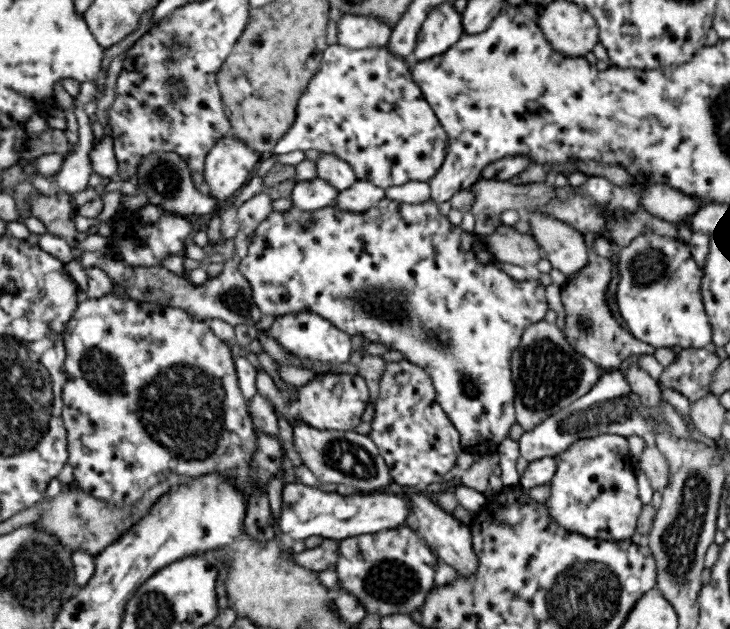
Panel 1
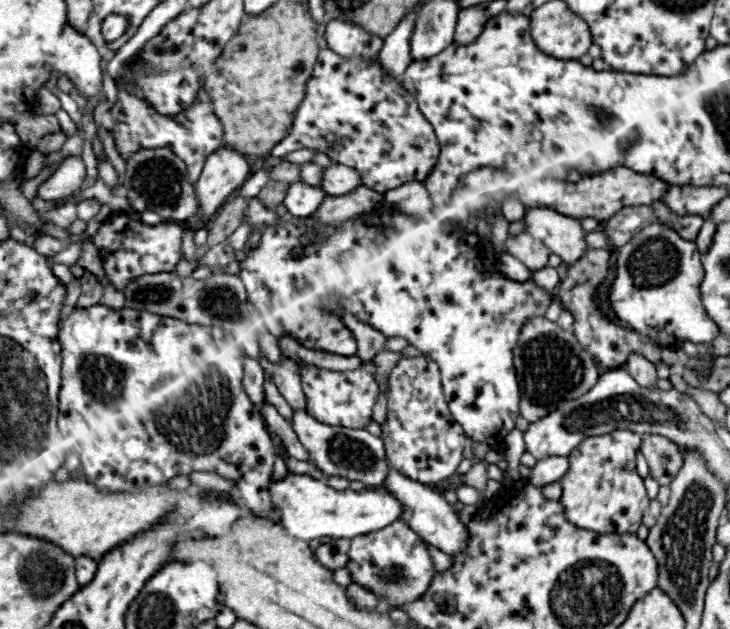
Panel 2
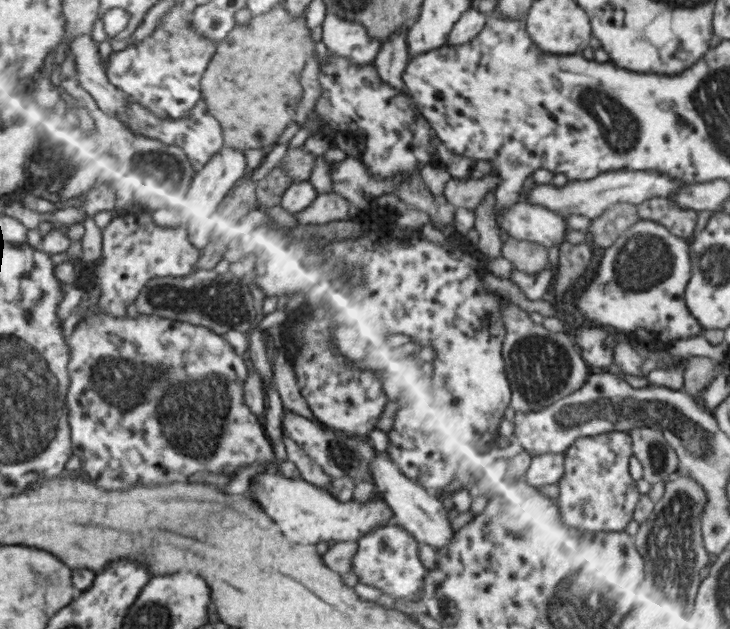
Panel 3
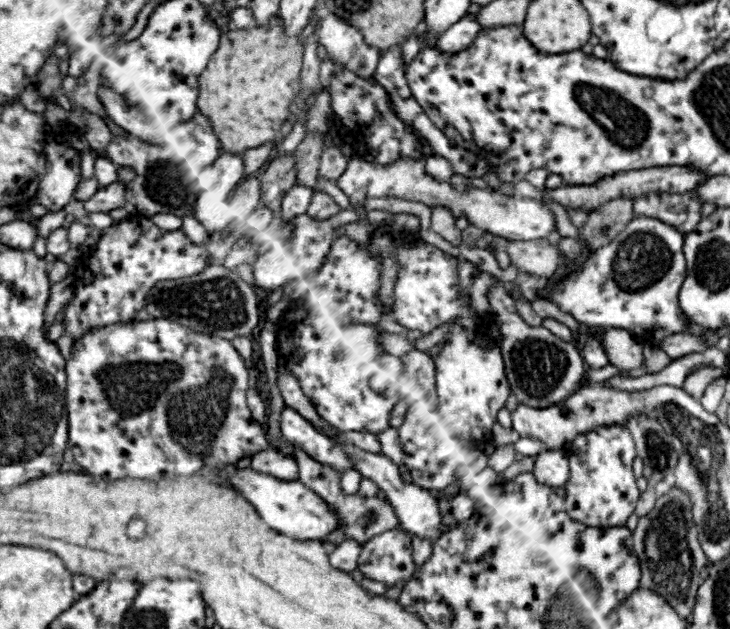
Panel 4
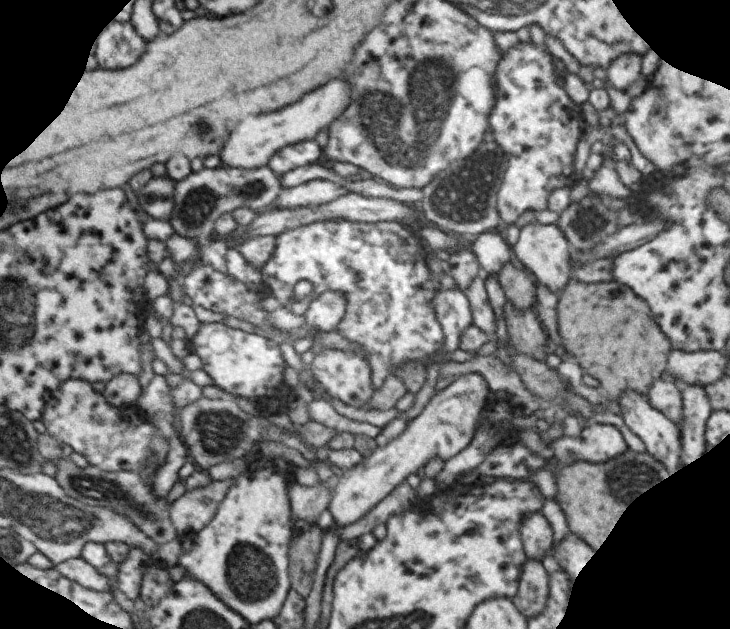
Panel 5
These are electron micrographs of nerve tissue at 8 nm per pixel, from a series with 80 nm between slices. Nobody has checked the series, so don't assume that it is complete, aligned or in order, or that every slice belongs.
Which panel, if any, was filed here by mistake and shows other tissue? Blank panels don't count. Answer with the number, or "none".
none

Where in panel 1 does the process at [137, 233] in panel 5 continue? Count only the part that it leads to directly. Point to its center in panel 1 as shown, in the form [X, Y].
[543, 596]

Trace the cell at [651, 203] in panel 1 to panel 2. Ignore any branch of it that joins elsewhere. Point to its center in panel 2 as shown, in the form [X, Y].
[685, 201]

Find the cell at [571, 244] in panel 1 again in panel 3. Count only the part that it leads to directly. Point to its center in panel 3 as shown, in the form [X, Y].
[524, 221]

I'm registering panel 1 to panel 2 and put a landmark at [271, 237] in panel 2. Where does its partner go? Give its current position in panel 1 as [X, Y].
[276, 234]

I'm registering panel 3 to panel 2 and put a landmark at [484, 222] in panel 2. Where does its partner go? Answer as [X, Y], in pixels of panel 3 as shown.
[475, 222]

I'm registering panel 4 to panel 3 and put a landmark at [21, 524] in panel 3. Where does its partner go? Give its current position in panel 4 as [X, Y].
[21, 526]

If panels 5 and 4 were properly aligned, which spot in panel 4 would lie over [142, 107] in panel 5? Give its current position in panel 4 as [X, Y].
[319, 620]

